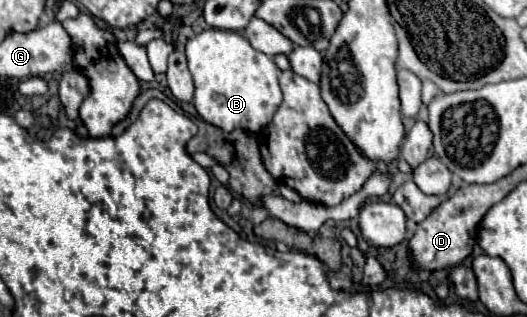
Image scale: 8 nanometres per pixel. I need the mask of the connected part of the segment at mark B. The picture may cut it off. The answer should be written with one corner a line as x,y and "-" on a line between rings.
206,29
186,43
188,69
194,77
194,105
200,117
230,133
234,129
258,131
270,123
270,117
282,103
278,85
280,69
262,51
256,51
246,37
236,31

